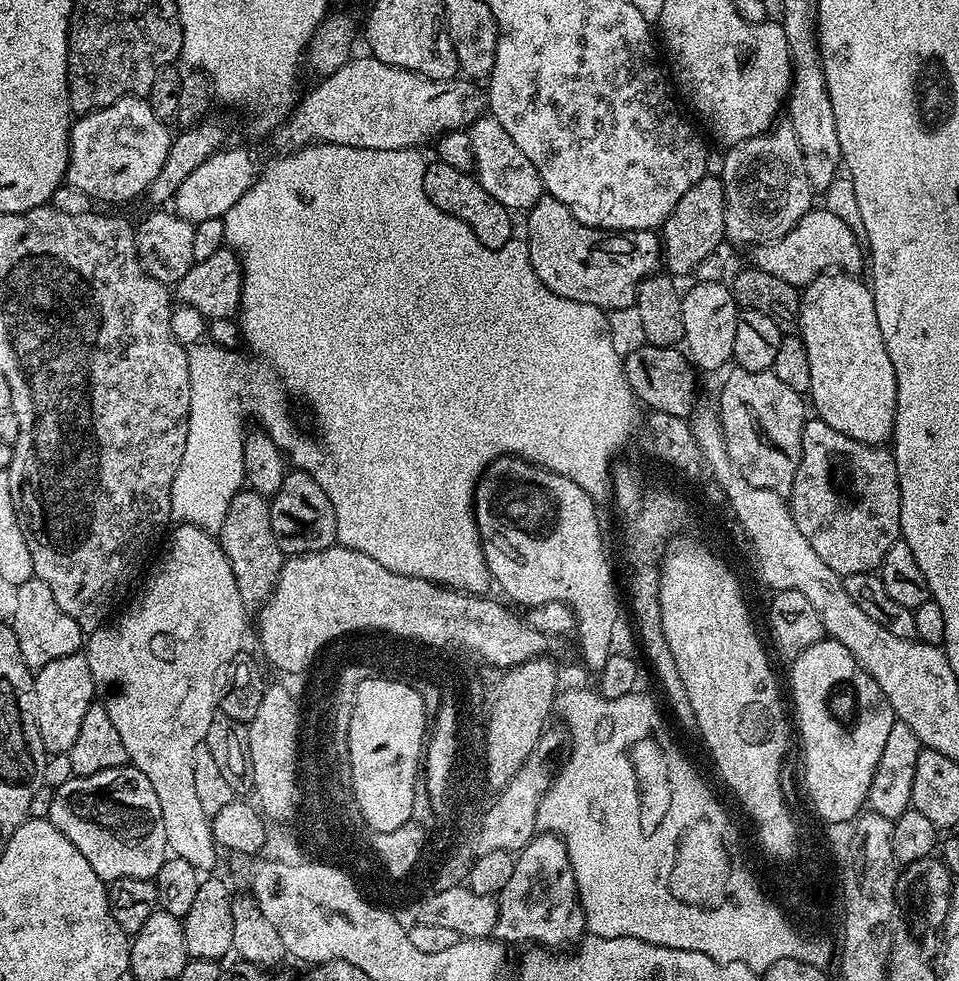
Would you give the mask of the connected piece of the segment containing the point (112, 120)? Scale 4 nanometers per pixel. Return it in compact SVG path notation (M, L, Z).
M123 96L110 106L98 108L95 112L86 112L80 120L71 125L68 138L68 175L66 184L82 190L93 202L105 200L108 204L124 204L135 196L143 197L148 191L150 182L158 178L158 170L166 162L174 136L170 131L164 132L165 125L157 120L147 99L138 96Z

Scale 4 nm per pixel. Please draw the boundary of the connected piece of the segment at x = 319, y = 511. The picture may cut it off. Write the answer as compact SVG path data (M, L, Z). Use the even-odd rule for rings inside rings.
M299 470L289 471L282 482L282 490L277 496L271 497L268 509L278 546L284 551L285 557L320 552L337 543L334 506L330 498L326 498L326 490L322 490L322 486L318 486L310 474Z

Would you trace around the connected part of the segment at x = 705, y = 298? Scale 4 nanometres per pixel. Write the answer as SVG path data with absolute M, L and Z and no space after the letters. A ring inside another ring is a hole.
M701 280L693 285L693 288L689 292L685 291L682 296L683 343L688 344L687 355L701 373L716 372L724 363L732 360L738 305L727 283L719 280Z

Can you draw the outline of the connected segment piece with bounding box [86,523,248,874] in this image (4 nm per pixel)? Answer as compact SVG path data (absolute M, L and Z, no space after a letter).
M177 523L171 529L167 537L168 549L160 556L160 561L156 565L153 563L152 577L148 580L148 585L144 588L144 593L140 596L140 605L132 608L129 612L121 611L111 622L102 628L96 629L86 640L86 655L90 662L90 674L94 678L97 689L104 692L108 697L102 700L103 706L110 714L110 722L114 722L114 727L118 729L118 735L122 737L122 746L126 746L126 754L131 767L142 770L146 778L150 778L150 786L154 786L154 794L158 794L158 806L162 806L162 818L166 822L166 842L168 851L178 858L186 858L190 866L194 866L201 873L208 874L216 864L216 852L218 845L212 833L212 822L206 810L202 810L202 801L198 798L197 791L194 790L194 754L198 745L204 743L206 730L210 730L210 722L218 714L216 707L216 679L226 662L230 662L235 656L241 655L244 644L244 631L248 628L246 609L242 602L242 594L238 594L238 582L234 582L234 570L222 550L219 539L213 533L202 530L193 524Z

